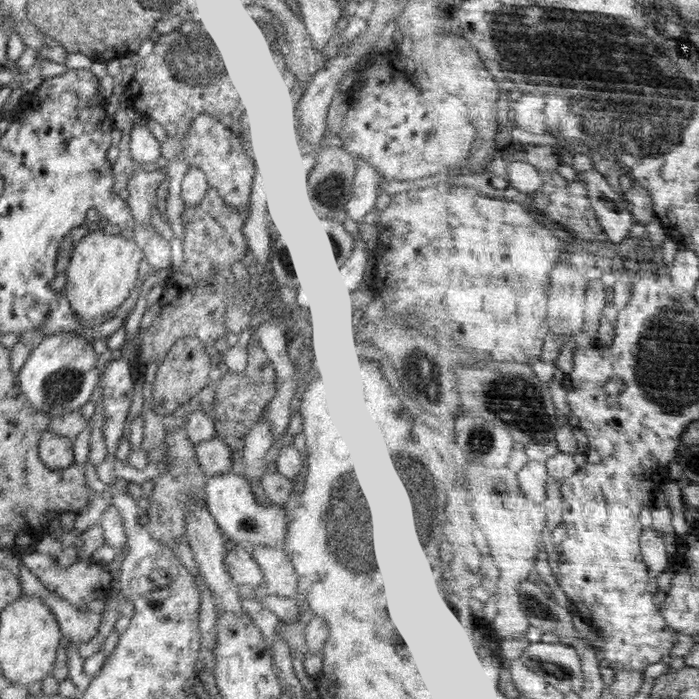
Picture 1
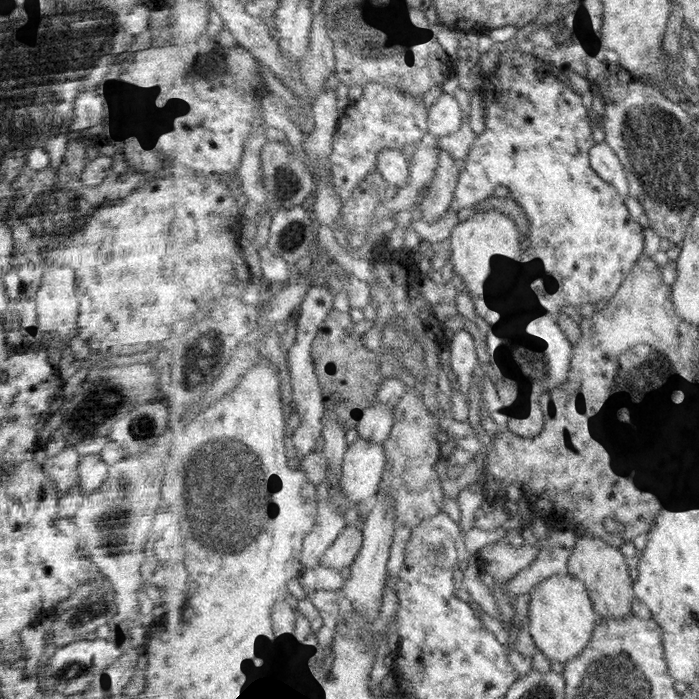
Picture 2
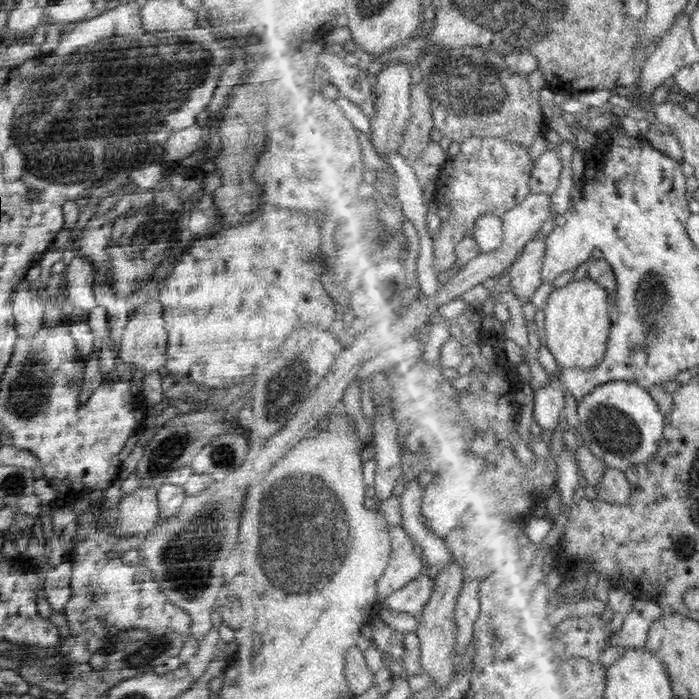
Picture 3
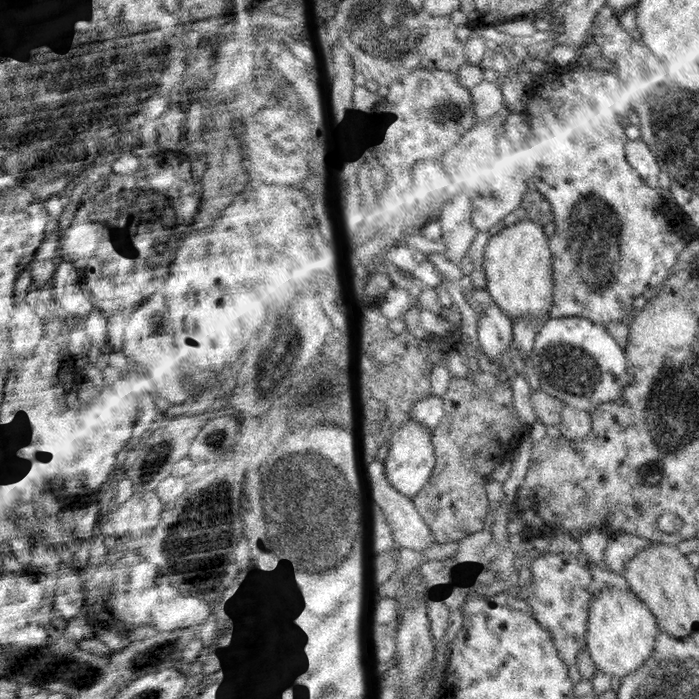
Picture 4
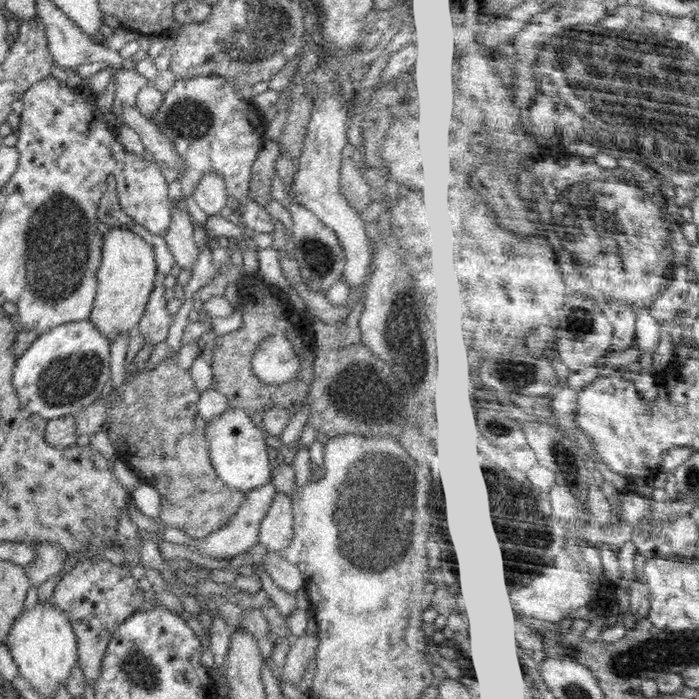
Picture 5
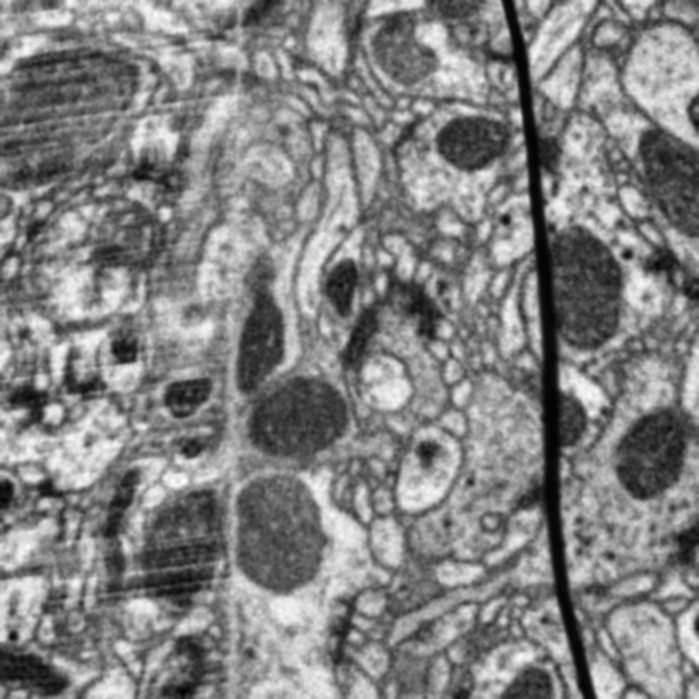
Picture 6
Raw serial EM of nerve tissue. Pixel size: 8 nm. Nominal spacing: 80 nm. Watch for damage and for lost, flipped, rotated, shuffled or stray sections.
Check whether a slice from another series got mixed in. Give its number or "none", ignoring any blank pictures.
none

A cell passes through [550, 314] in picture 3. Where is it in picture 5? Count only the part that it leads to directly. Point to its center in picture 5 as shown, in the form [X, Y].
[128, 275]

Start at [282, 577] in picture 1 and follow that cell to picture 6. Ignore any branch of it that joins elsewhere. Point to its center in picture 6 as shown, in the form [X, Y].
[387, 537]

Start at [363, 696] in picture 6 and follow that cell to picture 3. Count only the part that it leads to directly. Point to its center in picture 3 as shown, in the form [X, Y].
[359, 680]

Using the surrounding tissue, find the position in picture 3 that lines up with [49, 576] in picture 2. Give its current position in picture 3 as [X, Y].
[122, 607]

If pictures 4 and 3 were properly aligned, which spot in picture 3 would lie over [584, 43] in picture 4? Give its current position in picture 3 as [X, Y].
[646, 119]

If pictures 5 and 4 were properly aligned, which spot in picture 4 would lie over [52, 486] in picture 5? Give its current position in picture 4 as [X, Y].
[587, 481]

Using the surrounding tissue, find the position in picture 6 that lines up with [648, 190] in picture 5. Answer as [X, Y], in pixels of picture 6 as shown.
[62, 209]

